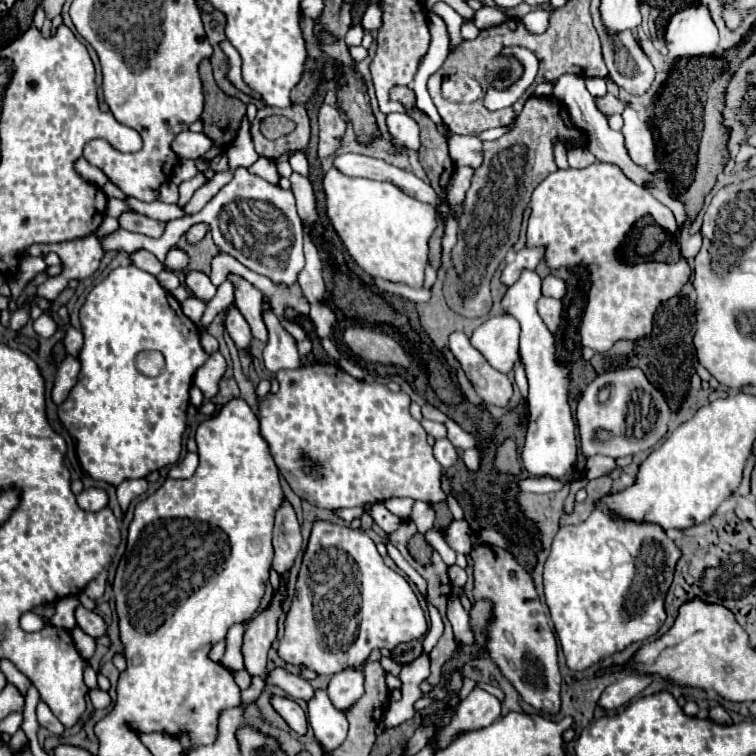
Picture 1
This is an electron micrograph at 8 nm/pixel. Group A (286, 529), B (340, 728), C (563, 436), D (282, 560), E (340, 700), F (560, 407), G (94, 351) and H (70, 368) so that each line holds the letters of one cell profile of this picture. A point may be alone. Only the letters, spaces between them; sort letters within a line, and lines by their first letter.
A D
B
C F
E
G
H

